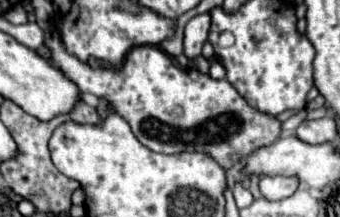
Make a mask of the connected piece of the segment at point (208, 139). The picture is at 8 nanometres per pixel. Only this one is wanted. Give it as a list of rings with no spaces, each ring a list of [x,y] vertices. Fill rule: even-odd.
[[[57,29],[45,31],[45,47],[51,53],[49,63],[53,67],[57,67],[59,71],[63,71],[63,75],[67,75],[67,79],[71,79],[79,87],[81,95],[91,93],[95,97],[107,99],[111,103],[111,107],[129,123],[129,127],[131,127],[133,135],[139,139],[139,143],[143,143],[151,151],[157,151],[157,153],[203,151],[203,153],[209,153],[221,167],[229,169],[231,165],[237,163],[239,157],[243,157],[263,145],[271,145],[281,135],[281,121],[273,115],[261,113],[255,107],[251,107],[227,79],[213,79],[211,75],[201,73],[193,67],[183,67],[183,69],[175,67],[171,57],[165,51],[161,51],[159,47],[153,47],[153,45],[133,47],[127,53],[127,57],[119,69],[91,67],[89,63],[79,61],[75,55],[67,53]],[[175,107],[183,109],[183,117],[175,117],[171,113],[171,109],[175,109]]]

